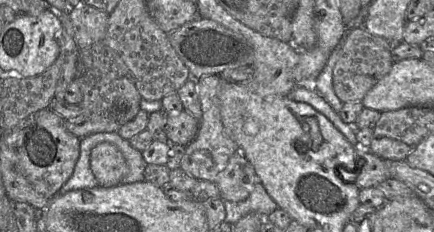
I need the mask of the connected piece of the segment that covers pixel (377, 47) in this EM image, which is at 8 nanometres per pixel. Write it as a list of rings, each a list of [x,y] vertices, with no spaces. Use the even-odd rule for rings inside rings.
[[[364,27],[347,29],[347,38],[333,69],[333,88],[343,102],[361,102],[366,93],[385,75],[394,63],[392,47],[385,38],[368,32]]]

